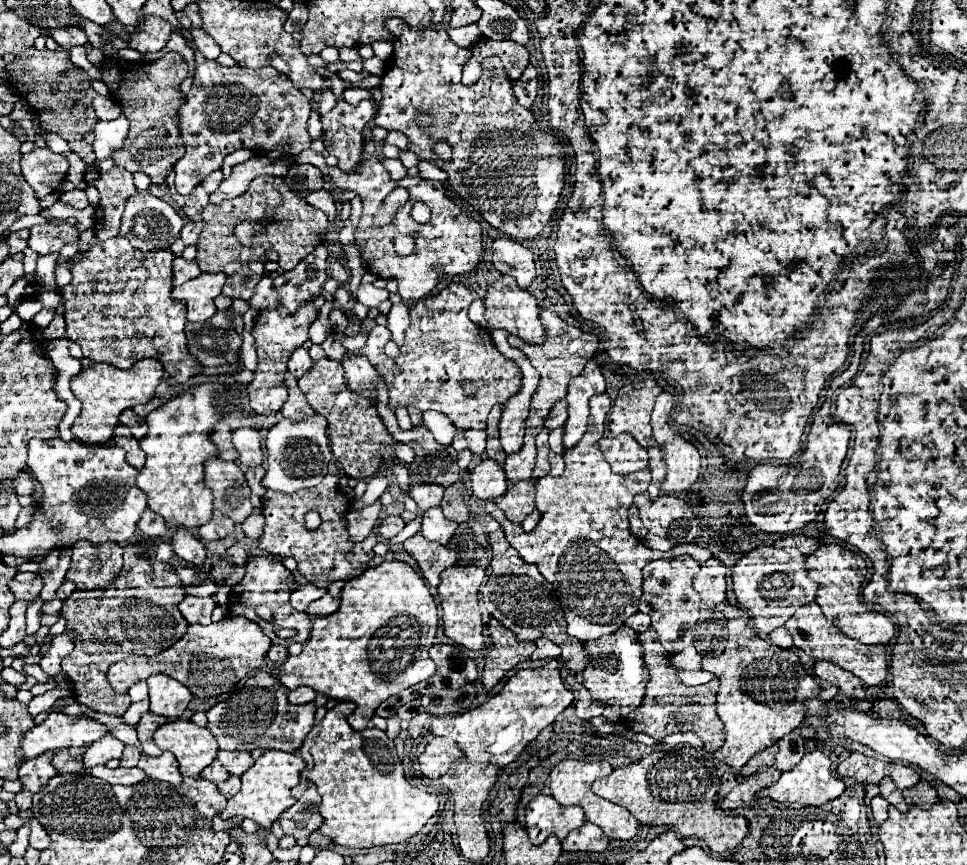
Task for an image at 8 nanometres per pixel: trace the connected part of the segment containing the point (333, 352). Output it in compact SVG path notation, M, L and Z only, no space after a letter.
M333 333L333 335L329 335L329 337L321 343L321 347L325 349L325 353L327 353L329 359L337 359L337 361L343 359L343 355L345 355L345 351L347 351L347 349L341 345L343 339L345 339L345 335Z

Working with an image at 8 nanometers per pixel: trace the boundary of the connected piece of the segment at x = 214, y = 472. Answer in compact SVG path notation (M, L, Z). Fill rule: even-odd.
M211 457L205 461L205 485L213 491L213 507L235 523L243 523L251 513L249 487L241 467L235 461Z

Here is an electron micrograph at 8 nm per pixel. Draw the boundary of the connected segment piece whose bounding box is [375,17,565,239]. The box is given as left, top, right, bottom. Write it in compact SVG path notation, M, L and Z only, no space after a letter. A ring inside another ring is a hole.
M399 17L387 19L387 21L385 21L385 27L387 27L389 33L393 33L393 37L395 37L395 43L393 43L395 49L393 49L391 59L387 61L387 67L385 67L381 85L379 85L379 89L383 91L383 103L381 103L379 113L375 115L375 123L377 123L379 127L395 129L395 131L405 133L405 137L409 139L409 149L411 149L419 159L433 159L433 161L437 163L435 153L433 153L433 145L439 143L439 141L447 141L447 143L451 145L451 149L453 149L453 157L451 157L451 161L441 161L441 169L447 173L447 183L451 185L451 189L457 191L457 195L459 195L461 199L465 199L469 205L473 205L473 207L483 215L483 219L485 219L489 225L493 225L495 229L499 229L503 235L513 237L513 239L527 239L527 237L539 235L539 233L543 231L543 227L549 227L547 224L556 212L559 195L561 195L561 189L563 189L565 167L563 167L561 145L559 145L557 137L551 137L547 131L543 131L543 129L537 127L535 117L533 117L533 113L531 113L529 109L525 109L525 107L521 107L521 105L517 103L517 97L515 97L515 93L513 93L511 79L507 77L507 73L505 73L501 61L499 61L497 57L487 57L487 59L481 63L481 65L483 65L483 73L481 73L479 81L473 83L473 85L463 85L463 83L461 83L461 69L463 69L463 65L469 61L471 51L469 51L469 49L463 49L463 47L457 47L457 45L449 39L447 31L443 31L443 29L413 29L413 27L409 27L403 19L399 19ZM421 113L429 113L429 115L433 117L431 127L421 129L421 127L417 125L417 117L419 117Z

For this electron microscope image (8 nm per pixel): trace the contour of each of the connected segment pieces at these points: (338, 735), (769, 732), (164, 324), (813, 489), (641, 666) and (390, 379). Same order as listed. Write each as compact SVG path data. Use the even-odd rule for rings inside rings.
M341 701L333 709L327 711L323 721L315 725L309 735L305 737L299 755L305 761L303 777L313 781L319 789L321 801L321 817L325 819L319 827L319 833L327 835L333 843L343 847L359 847L359 849L371 849L391 843L403 843L409 837L417 835L423 825L437 813L437 795L425 793L413 785L403 775L403 765L397 757L395 743L385 735L385 731L379 731L375 727L367 727L365 731L353 731L347 723L347 715L355 709L353 703Z
M737 609L737 613L733 617L729 615L725 619L727 619L727 629L729 629L727 647L721 655L719 653L703 655L701 667L705 671L711 671L719 679L717 715L725 723L725 735L727 735L725 745L717 753L713 753L713 757L731 765L735 771L739 771L755 753L771 747L781 737L785 737L787 733L791 733L793 729L797 729L801 725L801 721L805 719L805 701L811 699L813 695L817 695L821 691L821 685L817 685L817 681L811 675L807 675L799 657L793 651L781 649L781 647L773 645L769 639L761 639L749 627L749 617L745 611Z
M113 237L103 243L95 243L87 253L81 255L73 263L71 283L63 287L65 297L65 321L67 321L67 337L81 345L83 357L109 363L119 369L129 369L135 361L145 357L155 357L163 363L165 371L177 381L185 383L187 379L201 373L201 363L189 353L185 339L185 305L171 299L171 251L139 251L129 245L123 237Z
M823 403L823 407L815 413L811 431L807 435L807 447L801 453L797 463L789 465L757 465L747 479L745 491L743 491L743 505L745 505L745 515L747 519L761 531L765 533L785 533L791 535L799 531L803 525L811 523L817 519L817 515L823 511L823 503L831 497L831 493L839 487L839 473L841 465L847 457L849 449L849 429L845 423L839 423L831 417L831 403Z
M625 625L611 635L585 643L585 649L591 655L591 663L587 669L577 673L575 679L583 687L587 687L595 699L605 703L603 715L609 721L619 723L641 705L641 701L645 697L645 685L649 681L649 673L647 673L647 667L643 661L643 647L639 645L637 633Z
M449 283L441 291L415 301L409 307L411 323L405 329L405 345L401 347L401 353L395 359L385 359L385 353L383 353L383 345L387 341L385 327L379 327L379 325L373 327L365 347L359 349L357 353L367 357L381 373L383 381L387 383L389 409L393 407L415 407L419 411L433 409L447 415L457 429L485 429L485 421L491 407L497 403L505 403L509 397L513 397L513 393L521 385L521 369L513 361L505 359L495 349L495 345L491 345L491 335L479 329L479 325L475 325L467 317L467 309L471 303L473 303L473 293L465 285L457 285L457 283ZM461 383L475 383L479 387L479 393L475 393L475 397L467 397L463 393Z

